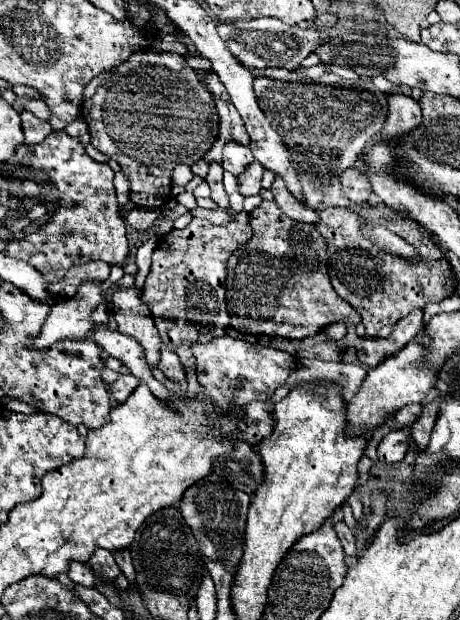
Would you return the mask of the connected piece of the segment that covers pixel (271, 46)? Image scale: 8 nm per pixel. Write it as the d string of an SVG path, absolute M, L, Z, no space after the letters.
M257 18L257 20L239 20L239 22L223 22L217 26L219 36L229 46L231 54L235 58L257 58L257 64L267 66L279 66L295 70L301 66L303 58L307 58L315 46L325 42L329 36L325 32L319 32L315 28L299 28L299 26L287 26L277 18Z

